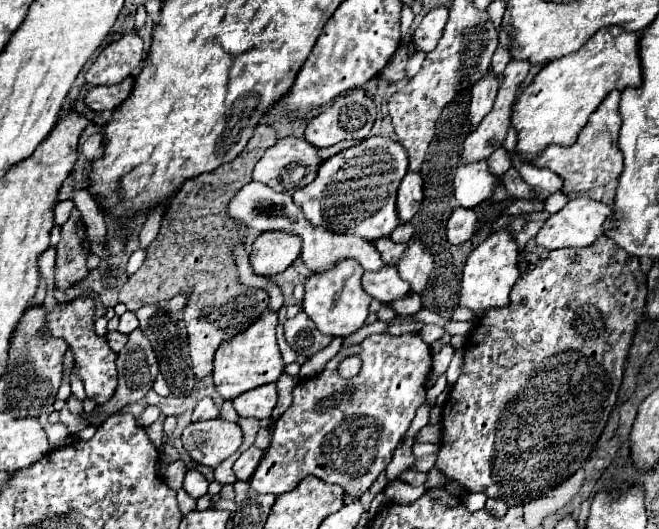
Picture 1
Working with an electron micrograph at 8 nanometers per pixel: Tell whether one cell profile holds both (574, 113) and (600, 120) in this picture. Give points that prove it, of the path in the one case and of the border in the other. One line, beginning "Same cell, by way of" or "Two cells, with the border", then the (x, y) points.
Two cells, with the border (574, 142), (578, 137), (579, 131), (588, 122), (588, 118), (598, 109), (598, 106), (609, 94)

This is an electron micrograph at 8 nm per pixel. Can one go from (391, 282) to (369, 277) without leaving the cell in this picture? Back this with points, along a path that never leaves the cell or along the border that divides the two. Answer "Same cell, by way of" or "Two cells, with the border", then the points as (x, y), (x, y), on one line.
Same cell, by way of (391, 280)

